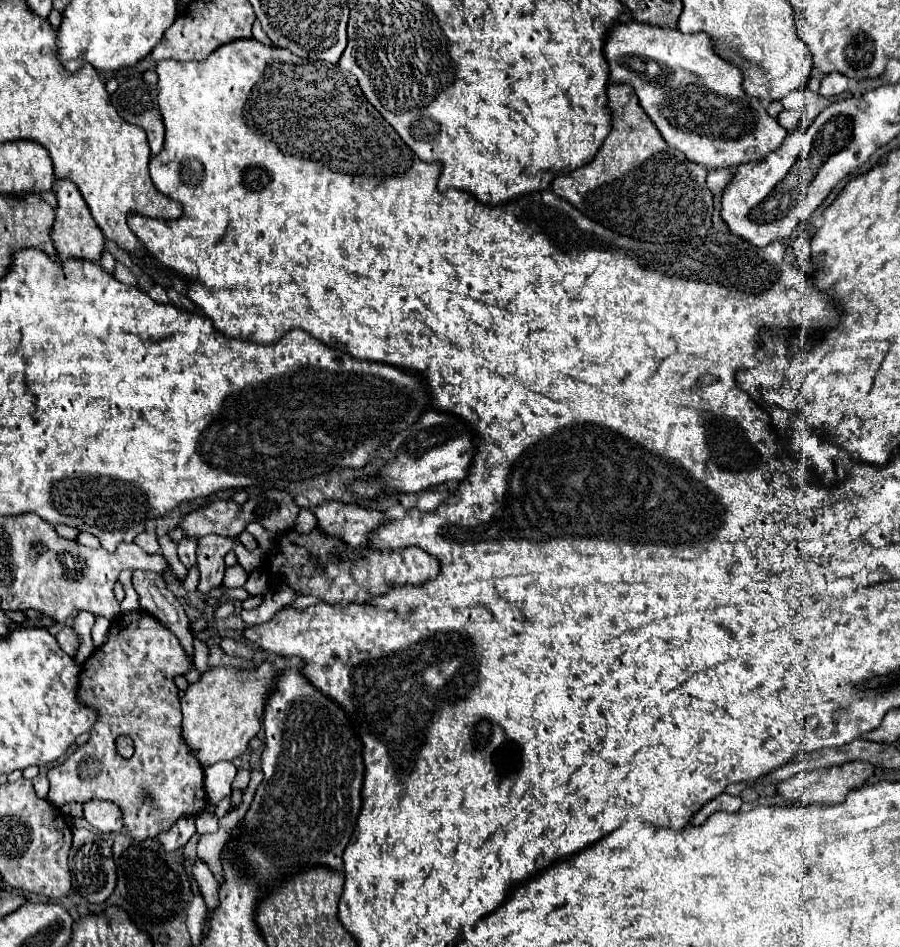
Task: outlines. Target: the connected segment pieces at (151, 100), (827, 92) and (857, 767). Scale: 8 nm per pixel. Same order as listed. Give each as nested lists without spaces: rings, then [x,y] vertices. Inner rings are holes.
[[[132,78],[112,94],[112,104],[126,122],[146,130],[152,154],[160,154],[164,148],[164,122],[158,110],[156,86],[150,86],[140,78]]]
[[[828,74],[824,76],[822,84],[820,84],[820,94],[826,96],[826,98],[832,98],[832,96],[838,96],[842,92],[846,92],[848,88],[848,78],[842,76],[842,74]]]
[[[846,762],[842,766],[832,766],[832,768],[822,768],[822,770],[812,770],[812,772],[798,772],[792,778],[786,778],[778,784],[778,794],[784,796],[786,800],[794,800],[800,804],[834,804],[844,800],[844,796],[850,792],[850,788],[862,786],[870,776],[874,774],[874,766],[870,762]]]

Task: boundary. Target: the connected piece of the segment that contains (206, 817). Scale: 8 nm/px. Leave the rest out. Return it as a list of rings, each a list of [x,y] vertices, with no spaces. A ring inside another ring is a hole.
[[[200,814],[196,818],[196,830],[198,830],[198,834],[216,832],[218,830],[218,818],[216,816],[210,816],[210,814]]]

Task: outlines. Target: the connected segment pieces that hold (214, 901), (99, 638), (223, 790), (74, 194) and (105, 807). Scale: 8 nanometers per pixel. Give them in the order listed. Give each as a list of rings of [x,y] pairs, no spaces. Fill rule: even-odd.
[[[198,860],[198,862],[192,866],[192,870],[194,870],[194,876],[198,878],[198,884],[202,886],[202,896],[204,896],[204,902],[206,902],[208,910],[214,912],[214,910],[220,906],[220,902],[218,902],[218,888],[220,888],[220,886],[218,886],[216,878],[214,878],[212,872],[208,870],[208,866],[204,866],[202,860]]]
[[[96,616],[96,622],[94,622],[94,626],[92,626],[92,640],[94,640],[94,646],[102,646],[102,642],[106,642],[108,626],[110,626],[110,620],[108,620],[108,618]]]
[[[216,762],[204,770],[204,790],[210,804],[220,802],[232,792],[232,780],[236,776],[236,766],[232,762]]]
[[[56,180],[54,186],[56,198],[58,198],[58,208],[56,208],[56,220],[52,228],[52,240],[56,244],[56,258],[66,262],[66,260],[90,260],[90,262],[100,262],[102,252],[104,252],[104,234],[98,230],[98,224],[90,216],[90,210],[80,196],[78,188],[70,180]]]
[[[90,800],[84,804],[84,816],[86,816],[88,824],[102,834],[120,832],[124,828],[122,826],[122,812],[114,802]]]

